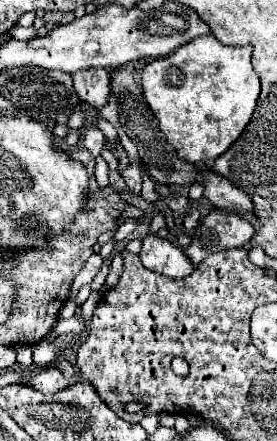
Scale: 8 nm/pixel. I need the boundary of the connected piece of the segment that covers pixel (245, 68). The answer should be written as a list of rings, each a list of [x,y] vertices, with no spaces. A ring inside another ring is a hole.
[[[201,36],[197,40],[191,40],[189,44],[183,44],[177,52],[149,62],[143,68],[141,80],[145,98],[159,120],[161,132],[177,150],[177,156],[193,164],[211,164],[241,136],[243,128],[251,120],[261,90],[259,76],[251,66],[251,46],[225,46],[215,36]]]

